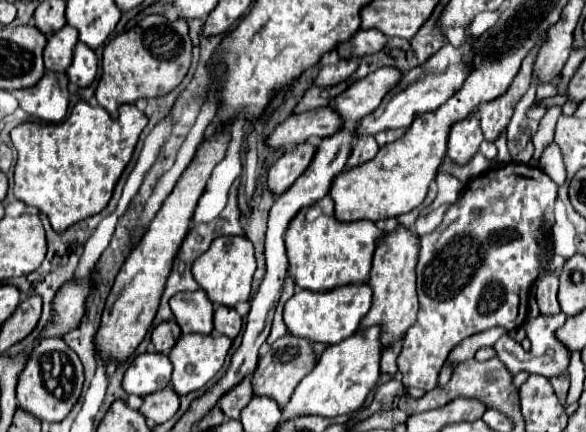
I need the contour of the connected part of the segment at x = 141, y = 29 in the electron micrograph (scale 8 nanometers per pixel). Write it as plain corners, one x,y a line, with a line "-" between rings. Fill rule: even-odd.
147,16
135,28
119,34
105,46
95,98
99,106
105,108
115,120
121,104
135,104
139,98
157,98
169,94
181,84
189,64
191,40
187,36
187,22
183,18
169,22
163,16

